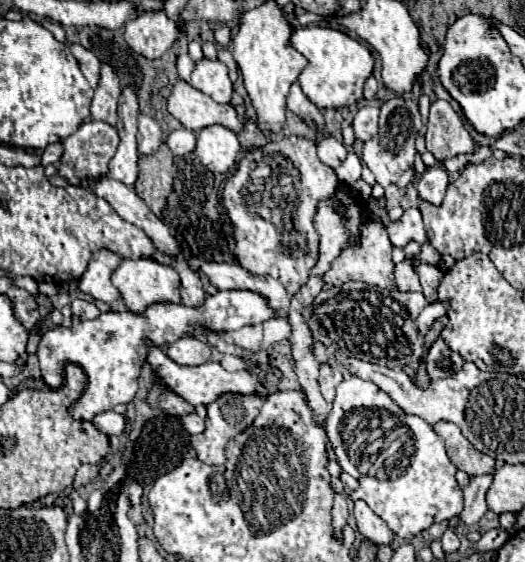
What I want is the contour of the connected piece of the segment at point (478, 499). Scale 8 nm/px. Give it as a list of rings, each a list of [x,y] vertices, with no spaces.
[[[484,474],[484,476],[474,476],[470,484],[464,488],[464,510],[462,514],[458,514],[462,526],[472,526],[484,516],[484,512],[488,510],[486,492],[490,484],[492,484],[492,474]]]

